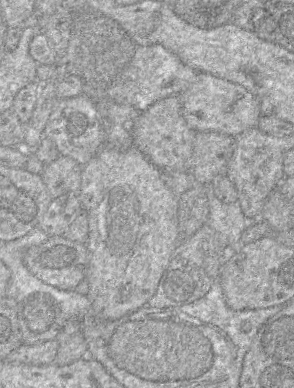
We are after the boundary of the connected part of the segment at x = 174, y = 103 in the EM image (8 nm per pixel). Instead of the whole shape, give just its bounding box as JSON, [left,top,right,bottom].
[134,95,196,171]

